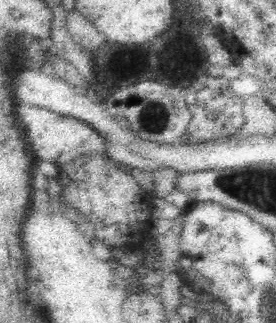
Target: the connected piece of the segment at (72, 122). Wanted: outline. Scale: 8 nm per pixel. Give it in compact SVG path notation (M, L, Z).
M22 104L16 108L18 120L22 122L25 130L25 139L37 160L45 160L54 163L56 166L70 162L79 156L88 153L107 152L105 138L93 126L82 122L71 116L54 114L44 108L34 108L28 104Z

